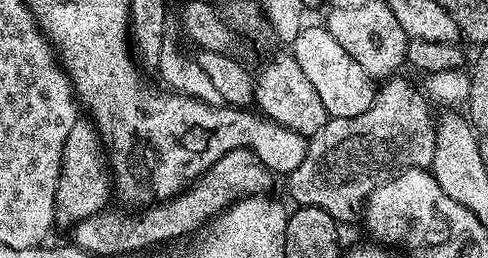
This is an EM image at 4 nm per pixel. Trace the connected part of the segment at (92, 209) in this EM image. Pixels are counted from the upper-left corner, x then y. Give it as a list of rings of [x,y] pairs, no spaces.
[[[77,118],[65,138],[62,149],[62,168],[54,196],[54,225],[59,229],[74,228],[83,219],[100,213],[106,206],[109,180],[101,153],[101,140],[95,125],[87,118]]]

